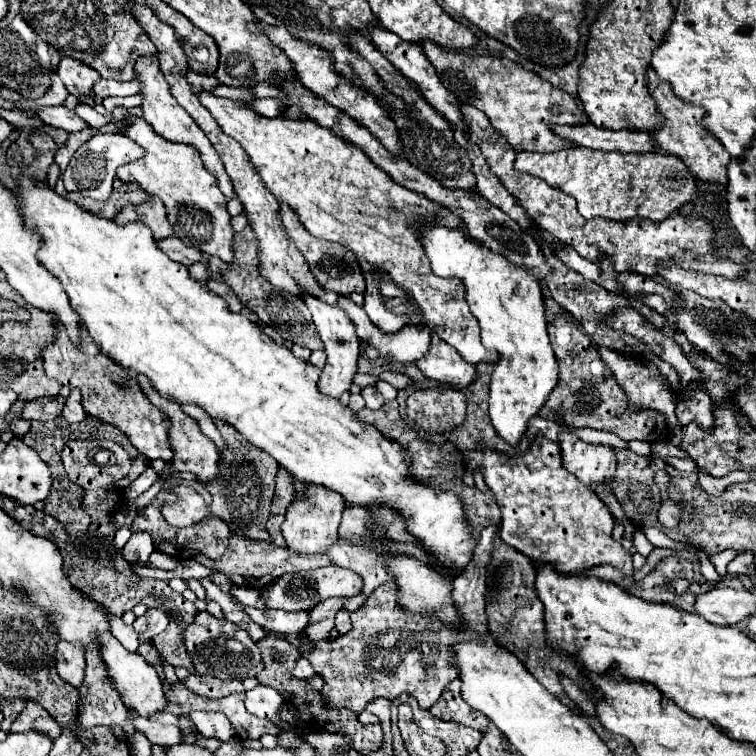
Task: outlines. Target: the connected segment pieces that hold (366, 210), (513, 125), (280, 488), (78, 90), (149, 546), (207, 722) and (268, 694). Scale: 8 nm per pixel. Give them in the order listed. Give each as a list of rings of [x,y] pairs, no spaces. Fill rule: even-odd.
[[[209,91],[199,93],[199,99],[211,111],[223,133],[241,143],[267,189],[297,211],[307,231],[355,251],[367,281],[363,309],[375,327],[383,333],[397,333],[405,325],[423,323],[453,345],[467,363],[499,361],[497,351],[481,345],[479,323],[465,301],[465,285],[461,279],[437,277],[431,271],[421,245],[421,233],[411,227],[423,217],[435,225],[461,231],[465,225],[457,213],[425,195],[401,187],[359,147],[345,143],[315,121],[265,119],[251,111],[247,103],[219,99]],[[383,281],[391,281],[399,289],[399,297],[385,297],[381,293]]]
[[[423,43],[423,53],[429,57],[431,65],[437,69],[437,75],[441,77],[441,81],[445,83],[445,87],[457,95],[457,99],[461,103],[469,103],[473,107],[477,107],[479,111],[483,111],[489,119],[491,125],[507,137],[507,141],[515,147],[515,151],[541,151],[541,153],[549,153],[549,151],[559,151],[563,147],[575,147],[573,141],[559,137],[557,133],[553,133],[553,125],[577,125],[577,123],[589,123],[585,111],[581,109],[581,105],[565,91],[561,91],[559,87],[551,85],[549,81],[541,79],[537,73],[523,69],[521,65],[517,65],[515,61],[509,59],[501,59],[501,57],[483,57],[483,55],[467,55],[467,53],[455,53],[455,51],[447,51],[435,43]]]
[[[281,467],[275,481],[277,481],[277,487],[275,487],[275,499],[273,499],[273,513],[285,513],[295,497],[289,471],[283,471],[283,467]]]
[[[61,59],[57,75],[65,83],[65,87],[69,89],[71,95],[83,97],[83,105],[95,107],[95,99],[91,95],[91,89],[101,79],[95,69],[83,65],[75,59]]]
[[[133,533],[131,539],[127,541],[127,545],[121,549],[123,559],[127,563],[145,563],[153,551],[155,551],[155,547],[147,533]]]
[[[193,711],[189,715],[193,719],[193,723],[197,725],[197,729],[201,731],[201,735],[205,737],[215,737],[223,743],[239,743],[236,739],[236,731],[231,723],[227,721],[227,717],[223,713],[205,713],[205,711]]]
[[[257,685],[255,689],[247,691],[245,693],[245,707],[249,713],[257,715],[257,717],[269,717],[269,719],[275,719],[283,731],[289,731],[289,729],[295,729],[293,725],[287,725],[283,721],[277,719],[277,711],[283,703],[281,695],[273,689],[273,687],[265,687],[265,685]]]

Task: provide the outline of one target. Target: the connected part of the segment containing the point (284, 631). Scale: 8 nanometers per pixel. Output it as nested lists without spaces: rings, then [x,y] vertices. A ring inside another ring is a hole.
[[[383,583],[381,587],[377,587],[367,603],[359,609],[351,613],[351,621],[353,621],[353,629],[347,635],[341,635],[337,639],[321,639],[321,641],[311,643],[313,651],[307,651],[301,641],[305,637],[305,627],[308,623],[308,613],[306,611],[297,611],[295,613],[289,611],[275,611],[275,609],[253,609],[253,607],[245,607],[245,613],[251,617],[253,623],[261,625],[265,631],[273,633],[279,639],[285,639],[289,645],[297,647],[301,651],[301,657],[309,659],[309,663],[313,665],[315,673],[325,681],[321,693],[321,699],[325,705],[329,707],[347,707],[355,713],[363,713],[367,703],[377,699],[377,697],[385,697],[389,701],[397,699],[401,693],[413,695],[419,703],[419,707],[429,709],[431,705],[437,703],[441,691],[447,687],[447,683],[451,683],[457,677],[455,667],[449,667],[449,645],[453,643],[451,631],[443,631],[439,627],[439,623],[435,623],[435,619],[423,619],[421,615],[407,615],[405,611],[399,611],[399,607],[395,607],[395,583]]]

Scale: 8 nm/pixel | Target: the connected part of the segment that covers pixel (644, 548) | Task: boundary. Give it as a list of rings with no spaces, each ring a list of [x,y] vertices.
[[[637,527],[635,533],[633,533],[633,545],[635,545],[635,549],[637,549],[643,557],[647,557],[647,555],[653,551],[653,545],[647,541],[647,537],[645,537],[645,533],[643,533],[641,527]]]

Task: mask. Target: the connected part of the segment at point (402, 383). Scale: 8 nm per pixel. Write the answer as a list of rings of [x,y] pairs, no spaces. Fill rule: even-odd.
[[[385,371],[385,373],[381,373],[379,377],[381,377],[383,381],[387,381],[387,383],[391,383],[391,385],[393,385],[393,387],[397,387],[397,389],[405,389],[407,385],[411,385],[411,383],[413,383],[409,377],[399,375],[399,373],[393,373],[393,371]]]

